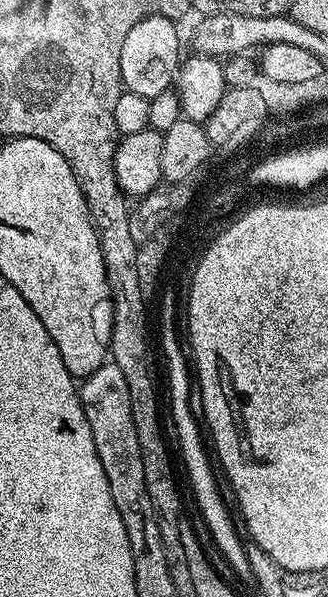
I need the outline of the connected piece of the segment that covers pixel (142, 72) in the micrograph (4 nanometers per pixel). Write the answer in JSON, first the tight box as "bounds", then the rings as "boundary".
{"bounds":[120,16,183,97],"boundary":[[[149,16],[136,22],[136,26],[128,30],[124,46],[120,49],[120,74],[125,91],[152,97],[172,87],[178,75],[180,57],[183,55],[178,27],[175,21],[163,16]]]}

